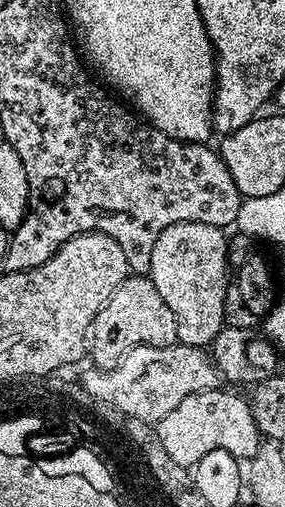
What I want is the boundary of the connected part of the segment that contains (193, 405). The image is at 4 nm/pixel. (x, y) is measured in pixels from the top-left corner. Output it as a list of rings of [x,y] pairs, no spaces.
[[[225,389],[197,392],[185,397],[168,416],[158,422],[157,430],[161,445],[165,445],[165,453],[169,453],[177,465],[188,469],[194,468],[205,453],[213,453],[213,449],[225,449],[225,453],[234,459],[250,461],[261,442],[250,402],[244,396],[242,399]]]

